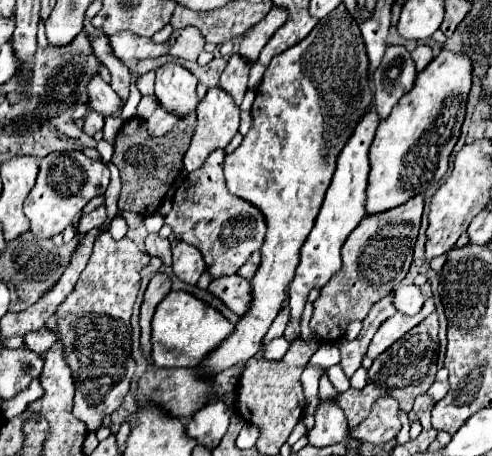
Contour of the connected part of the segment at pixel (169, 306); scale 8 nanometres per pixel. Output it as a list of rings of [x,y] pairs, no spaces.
[[[170,291],[162,303],[156,307],[152,319],[152,365],[158,369],[168,367],[196,367],[230,335],[234,325],[214,307],[200,301],[198,297],[186,291]]]

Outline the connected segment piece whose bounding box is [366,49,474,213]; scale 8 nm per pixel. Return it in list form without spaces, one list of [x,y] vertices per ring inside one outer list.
[[[442,49],[426,69],[418,71],[414,87],[394,105],[392,113],[380,121],[374,143],[370,147],[370,179],[368,179],[368,201],[366,213],[380,213],[392,209],[394,205],[402,205],[410,197],[424,193],[428,187],[440,183],[444,173],[448,171],[448,157],[460,137],[460,129],[466,117],[466,101],[472,89],[472,71],[474,63],[466,53],[454,53]]]

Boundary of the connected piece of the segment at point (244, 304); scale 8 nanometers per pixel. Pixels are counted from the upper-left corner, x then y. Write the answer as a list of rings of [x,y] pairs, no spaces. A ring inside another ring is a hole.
[[[228,275],[228,277],[220,277],[214,279],[208,287],[214,295],[218,295],[236,315],[242,317],[242,313],[246,313],[252,303],[252,287],[250,281],[246,281],[240,275]]]

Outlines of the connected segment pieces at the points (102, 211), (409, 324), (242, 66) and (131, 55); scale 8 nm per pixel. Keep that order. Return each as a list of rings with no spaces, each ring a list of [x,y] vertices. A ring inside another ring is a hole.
[[[100,205],[98,209],[94,209],[92,213],[88,213],[88,215],[84,215],[84,217],[80,219],[80,223],[78,223],[78,233],[86,233],[86,231],[90,231],[90,229],[96,229],[96,227],[100,227],[106,219],[108,219],[106,207]]]
[[[428,299],[426,303],[424,303],[424,307],[420,309],[420,313],[416,313],[416,315],[404,315],[404,313],[396,313],[394,317],[390,317],[390,319],[386,319],[380,327],[378,327],[378,331],[376,331],[376,335],[374,335],[374,339],[370,341],[370,347],[368,347],[368,357],[372,357],[372,359],[376,359],[382,351],[386,351],[394,341],[398,341],[406,331],[410,331],[412,327],[416,327],[418,323],[422,323],[430,313],[434,313],[436,311],[436,305],[434,305],[434,299]]]
[[[234,53],[228,59],[228,65],[226,65],[226,69],[222,71],[222,77],[220,77],[220,87],[226,89],[234,97],[234,101],[238,105],[242,103],[244,93],[248,89],[248,73],[250,73],[250,67],[252,67],[252,63],[248,59],[244,59],[242,55]]]
[[[118,31],[114,35],[108,35],[108,41],[114,57],[124,63],[134,63],[138,59],[160,57],[168,53],[168,43],[152,43],[150,39],[138,37],[132,31]]]

